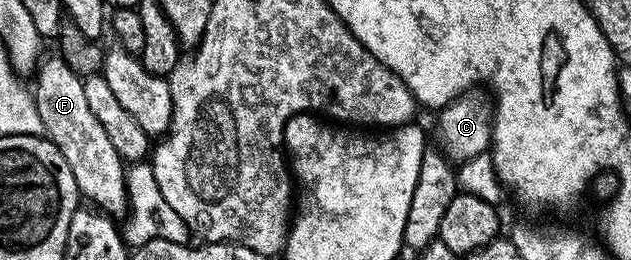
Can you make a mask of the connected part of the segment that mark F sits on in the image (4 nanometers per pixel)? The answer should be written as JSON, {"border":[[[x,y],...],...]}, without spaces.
{"border":[[[46,55],[42,59],[35,73],[37,88],[32,89],[33,101],[37,104],[39,118],[43,122],[43,133],[61,151],[63,158],[67,158],[67,166],[71,166],[71,174],[75,174],[75,186],[78,193],[84,199],[86,196],[90,200],[88,203],[96,206],[106,216],[110,218],[124,217],[129,206],[129,195],[125,189],[126,165],[115,150],[115,146],[111,146],[111,138],[107,138],[107,130],[103,130],[99,118],[95,118],[95,113],[87,103],[84,79],[77,76],[75,70],[71,70],[71,66],[67,66],[67,62],[61,60],[60,55],[52,55]]]}

